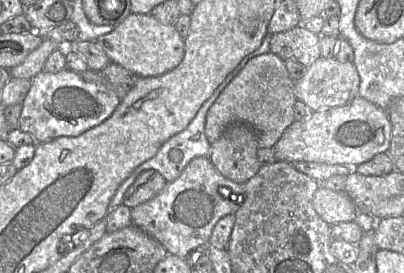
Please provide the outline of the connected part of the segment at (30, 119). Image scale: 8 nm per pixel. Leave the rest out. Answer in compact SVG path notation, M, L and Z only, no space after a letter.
M66 68L58 73L41 71L31 79L31 87L22 102L18 129L31 134L37 143L61 136L76 137L109 118L120 101L121 99L106 84L87 82L79 73L70 69Z

